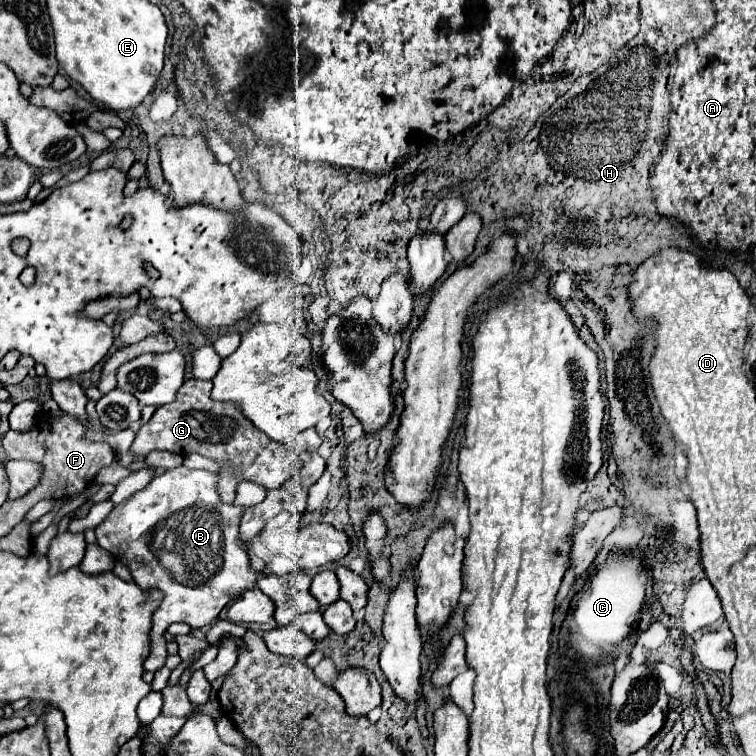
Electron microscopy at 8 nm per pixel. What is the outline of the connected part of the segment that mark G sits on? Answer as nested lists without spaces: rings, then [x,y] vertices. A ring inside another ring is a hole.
[[[186,380],[174,402],[160,406],[148,422],[138,426],[130,452],[148,454],[152,450],[168,450],[182,456],[196,452],[218,464],[230,464],[230,470],[224,472],[218,482],[220,500],[226,504],[234,500],[234,490],[242,480],[256,482],[264,488],[280,488],[290,476],[294,476],[294,472],[298,472],[300,458],[292,454],[288,446],[258,432],[258,428],[254,428],[234,404],[218,404],[210,400],[210,384],[210,380]]]

